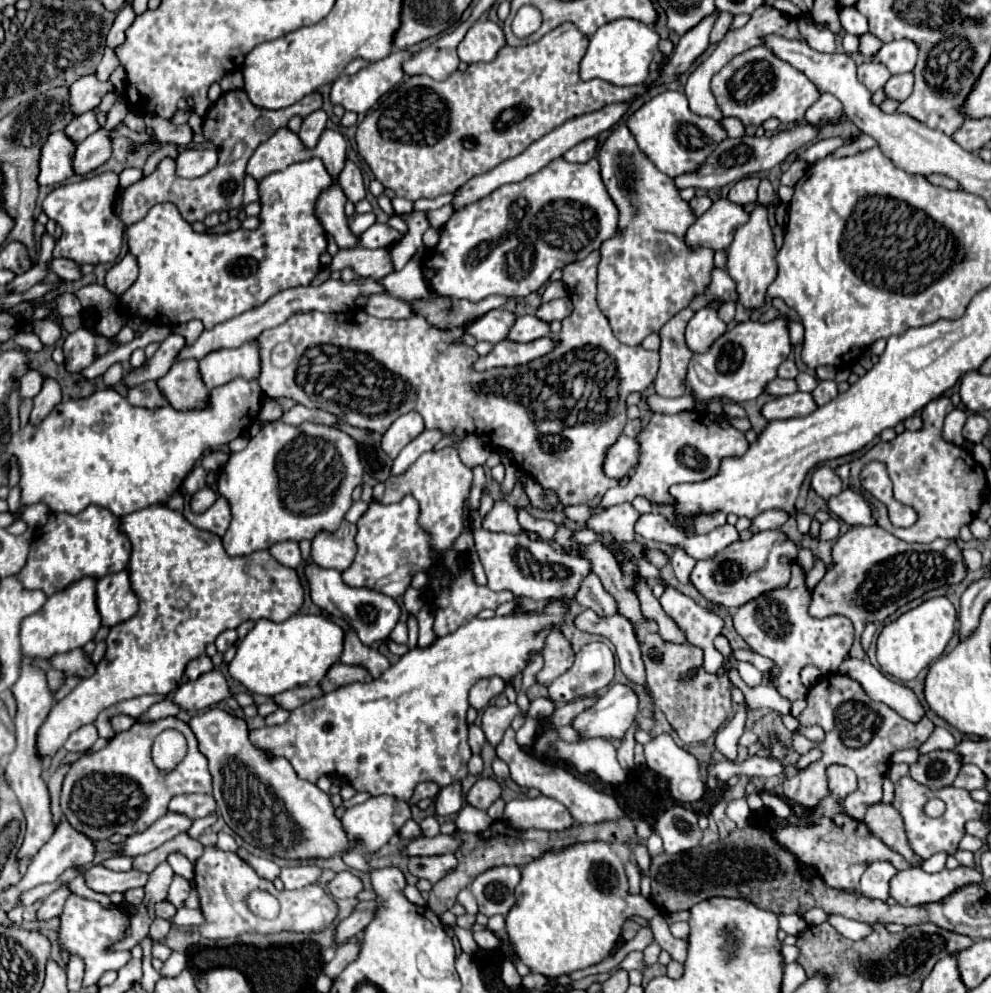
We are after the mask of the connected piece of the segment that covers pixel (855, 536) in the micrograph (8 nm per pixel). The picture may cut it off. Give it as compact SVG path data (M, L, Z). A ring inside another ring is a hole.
M878 525L850 527L842 537L838 537L836 545L832 547L832 565L826 569L822 581L814 587L810 615L814 615L814 619L830 615L848 617L856 629L854 645L848 657L864 659L866 653L860 647L860 635L868 623L884 621L896 609L932 589L964 581L966 573L968 567L964 563L962 549L954 539L936 539L932 543L906 543ZM956 553L960 553L960 565L930 565L940 563L942 555Z

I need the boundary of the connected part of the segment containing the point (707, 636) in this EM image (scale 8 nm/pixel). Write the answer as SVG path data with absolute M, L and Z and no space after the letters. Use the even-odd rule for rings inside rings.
M666 587L660 597L662 609L680 625L688 643L704 649L704 669L716 673L724 657L714 649L714 637L724 629L724 619L694 603L688 595L674 587Z

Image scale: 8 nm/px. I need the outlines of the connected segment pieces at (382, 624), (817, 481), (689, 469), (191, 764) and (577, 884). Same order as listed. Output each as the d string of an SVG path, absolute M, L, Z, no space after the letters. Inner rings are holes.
M308 559L304 563L304 577L308 581L310 597L312 597L314 605L318 605L320 609L328 611L330 615L336 615L336 609L338 609L342 619L348 621L356 629L356 633L358 633L358 637L360 637L360 641L364 645L372 645L374 641L388 639L390 631L394 629L394 625L400 619L400 607L398 607L398 603L392 597L388 597L384 593L378 593L378 591L372 591L372 589L348 587L342 581L342 573L340 571L318 567L312 559Z
M818 465L814 469L814 473L810 477L810 485L822 499L830 499L844 489L842 481L838 479L838 475L828 465Z
M682 411L676 415L652 415L648 425L640 431L636 439L640 445L640 453L634 477L630 477L630 483L626 487L610 489L602 497L602 503L598 503L596 507L608 509L612 505L632 501L636 495L642 495L656 505L674 507L676 503L668 491L672 485L706 481L718 473L722 459L742 457L744 451L748 449L748 441L742 439L742 431L738 431L732 425L720 427L708 415L698 411Z
M164 717L158 721L136 721L128 731L110 739L102 751L78 759L62 783L60 805L76 831L84 833L90 841L104 841L114 833L130 837L146 831L156 819L166 815L170 799L178 793L212 793L212 779L206 757L198 751L198 741L190 727L176 717ZM164 729L176 729L188 741L186 757L168 773L162 773L150 755L154 737Z
M590 841L574 843L558 851L546 851L538 859L530 861L522 869L522 881L516 887L516 905L506 915L506 931L514 943L514 949L522 963L526 963L532 973L542 973L550 977L566 975L578 969L600 963L614 949L624 921L634 915L652 919L658 909L642 894L633 895L628 891L628 881L620 857L608 843Z

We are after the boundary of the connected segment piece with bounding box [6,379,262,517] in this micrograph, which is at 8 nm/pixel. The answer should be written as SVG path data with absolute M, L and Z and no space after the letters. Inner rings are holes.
M234 379L222 387L216 387L210 391L210 397L212 397L212 405L208 409L202 409L202 411L176 411L174 407L158 407L158 409L144 409L144 407L132 407L120 393L116 393L114 389L104 389L104 391L98 391L94 393L92 397L88 399L72 399L72 401L66 401L66 403L60 403L54 407L54 411L42 419L40 423L32 425L24 425L20 427L16 433L12 433L10 437L10 443L6 445L8 453L16 457L16 465L20 469L20 489L22 489L22 497L20 497L20 503L22 505L34 505L34 503L46 503L50 507L50 511L54 513L70 513L70 515L78 515L82 509L86 509L88 505L100 505L108 511L112 511L112 515L116 517L124 517L124 515L130 515L138 509L144 509L144 507L150 507L150 505L162 505L162 503L168 503L170 497L174 493L178 493L184 477L192 471L192 467L196 465L196 461L200 461L200 457L204 455L206 449L210 447L220 447L220 445L226 445L230 443L232 439L236 439L238 435L242 435L258 417L258 411L260 411L260 405L262 405L262 389L258 387L258 383L254 381L246 381L246 379Z

